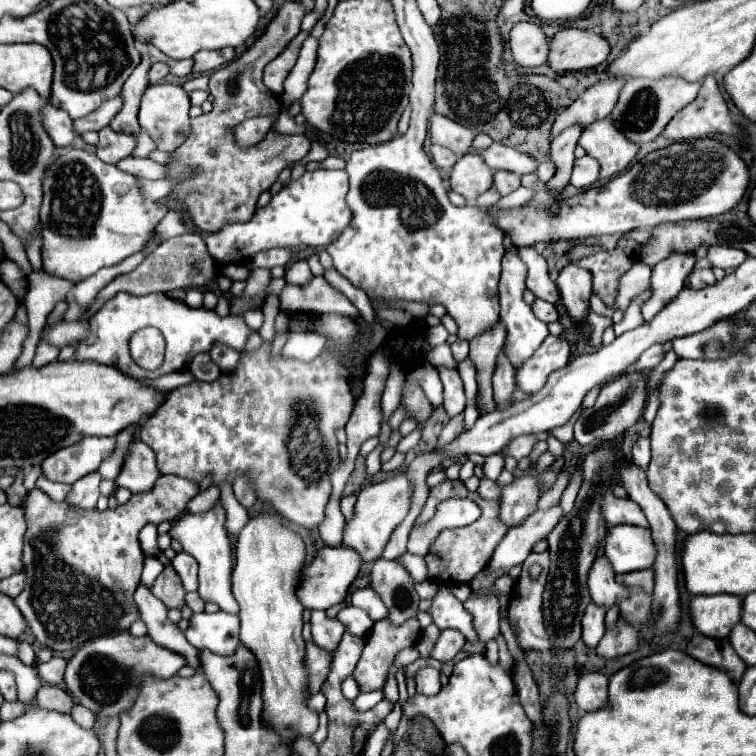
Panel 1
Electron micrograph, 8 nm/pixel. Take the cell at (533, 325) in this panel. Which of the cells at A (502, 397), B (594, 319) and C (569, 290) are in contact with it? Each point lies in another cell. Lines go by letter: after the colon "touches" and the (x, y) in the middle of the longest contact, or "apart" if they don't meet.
A: touches (509, 359)
B: apart
C: apart

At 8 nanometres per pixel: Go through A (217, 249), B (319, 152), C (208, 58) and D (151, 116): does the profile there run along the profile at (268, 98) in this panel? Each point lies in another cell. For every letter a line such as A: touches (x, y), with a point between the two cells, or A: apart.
A: touches (232, 222)
B: touches (307, 153)
C: touches (220, 66)
D: touches (186, 137)

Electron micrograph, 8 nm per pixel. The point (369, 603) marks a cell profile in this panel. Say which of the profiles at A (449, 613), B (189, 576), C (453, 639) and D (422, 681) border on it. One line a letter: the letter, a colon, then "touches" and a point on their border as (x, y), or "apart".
A: apart
B: apart
C: apart
D: apart

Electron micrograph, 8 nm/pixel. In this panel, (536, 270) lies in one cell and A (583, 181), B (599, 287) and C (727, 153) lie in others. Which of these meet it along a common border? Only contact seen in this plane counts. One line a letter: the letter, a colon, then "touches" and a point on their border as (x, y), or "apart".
A: apart
B: apart
C: touches (527, 246)

